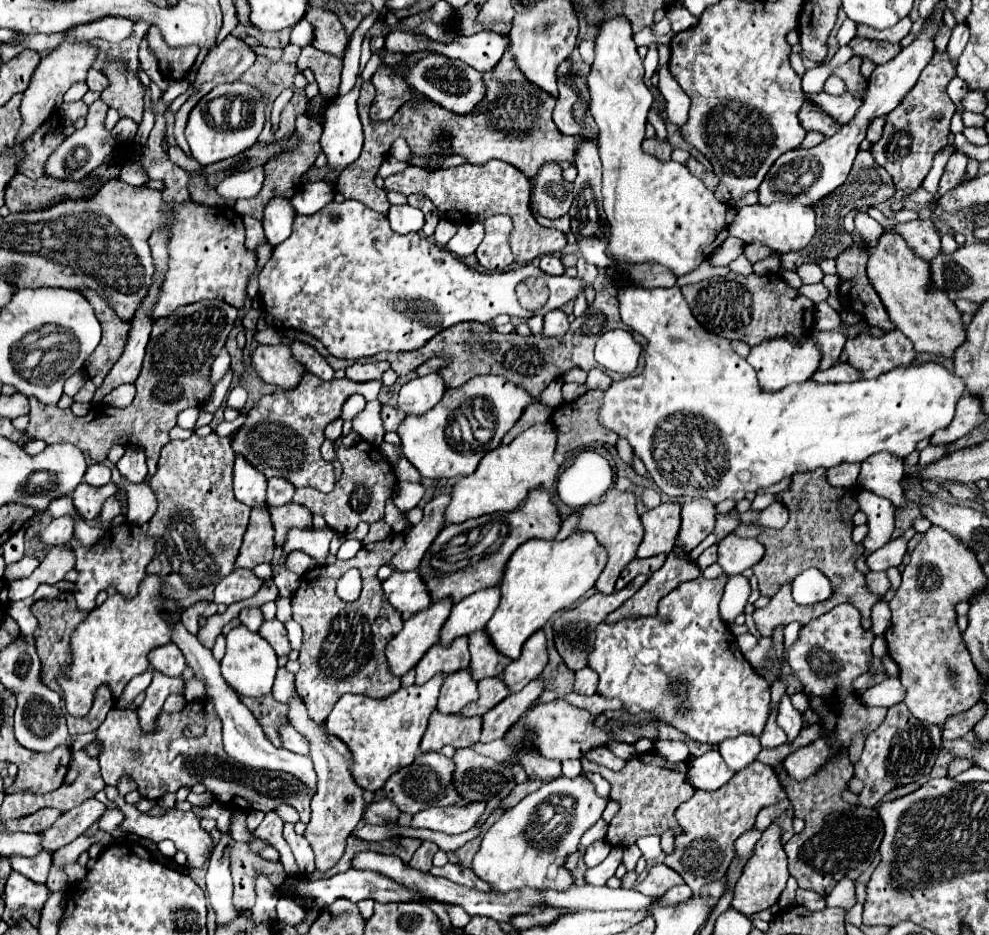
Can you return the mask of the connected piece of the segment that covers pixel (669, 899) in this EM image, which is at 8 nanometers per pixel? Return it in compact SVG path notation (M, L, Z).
M680 884L680 886L674 886L674 888L670 888L662 898L660 898L660 902L664 902L664 904L676 904L676 902L686 902L688 898L692 898L692 892L690 892L690 888L686 886L686 884Z

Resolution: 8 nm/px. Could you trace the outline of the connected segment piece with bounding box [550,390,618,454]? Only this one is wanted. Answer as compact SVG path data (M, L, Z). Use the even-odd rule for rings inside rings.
M588 390L576 402L562 402L558 408L554 408L550 422L558 432L556 452L564 454L592 442L616 446L618 436L610 430L600 428L598 424L598 410L602 398L602 390Z

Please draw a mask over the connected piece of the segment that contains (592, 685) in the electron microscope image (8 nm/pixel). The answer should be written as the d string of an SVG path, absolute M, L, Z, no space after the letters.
M584 668L584 670L576 672L576 684L574 684L576 692L592 696L592 694L596 694L596 686L598 686L596 672L592 672L590 668Z

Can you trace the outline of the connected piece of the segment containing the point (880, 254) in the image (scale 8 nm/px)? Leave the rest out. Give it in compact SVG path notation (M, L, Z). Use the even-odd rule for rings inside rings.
M884 232L870 250L868 280L882 298L890 320L906 338L912 340L916 352L928 352L952 360L954 350L966 342L962 314L942 290L928 290L930 264L914 254L914 250L896 232Z

